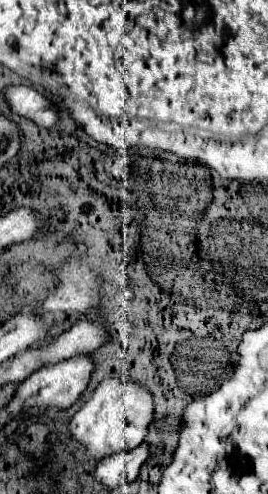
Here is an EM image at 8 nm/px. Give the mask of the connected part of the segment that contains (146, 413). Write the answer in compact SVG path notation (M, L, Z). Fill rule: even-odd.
M107 378L99 384L93 396L83 404L83 408L69 422L69 434L73 440L87 448L91 458L105 458L117 452L137 448L145 436L147 426L153 416L153 398L137 382L125 382L119 378Z

